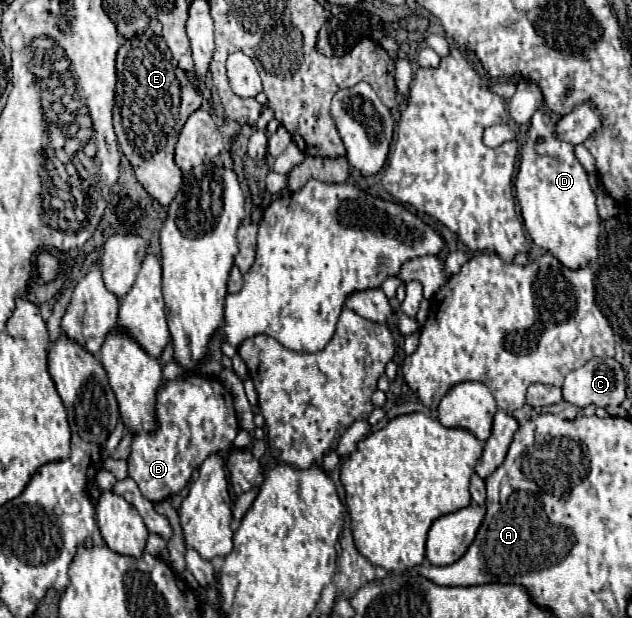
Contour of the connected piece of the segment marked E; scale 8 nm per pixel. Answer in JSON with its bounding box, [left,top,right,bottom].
[114,33,204,207]

